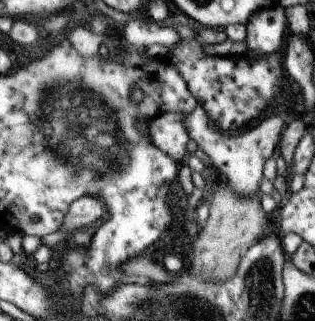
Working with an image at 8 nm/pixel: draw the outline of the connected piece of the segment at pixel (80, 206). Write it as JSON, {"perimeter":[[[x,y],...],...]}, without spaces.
{"perimeter":[[[85,195],[75,202],[69,204],[68,215],[65,217],[65,223],[60,230],[65,230],[64,233],[54,232],[44,236],[44,245],[53,248],[58,245],[64,238],[68,238],[74,229],[92,225],[94,221],[98,221],[100,217],[104,217],[107,205],[105,199],[101,195]]]}

